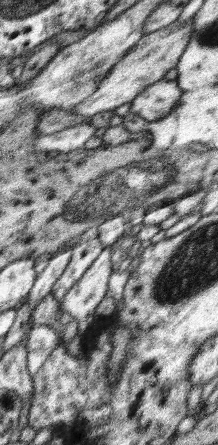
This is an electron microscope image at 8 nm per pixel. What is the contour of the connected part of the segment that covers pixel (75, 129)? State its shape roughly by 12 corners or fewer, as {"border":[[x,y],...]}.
{"border":[[85,121],[50,135],[39,134],[33,152],[76,152],[99,127]]}

